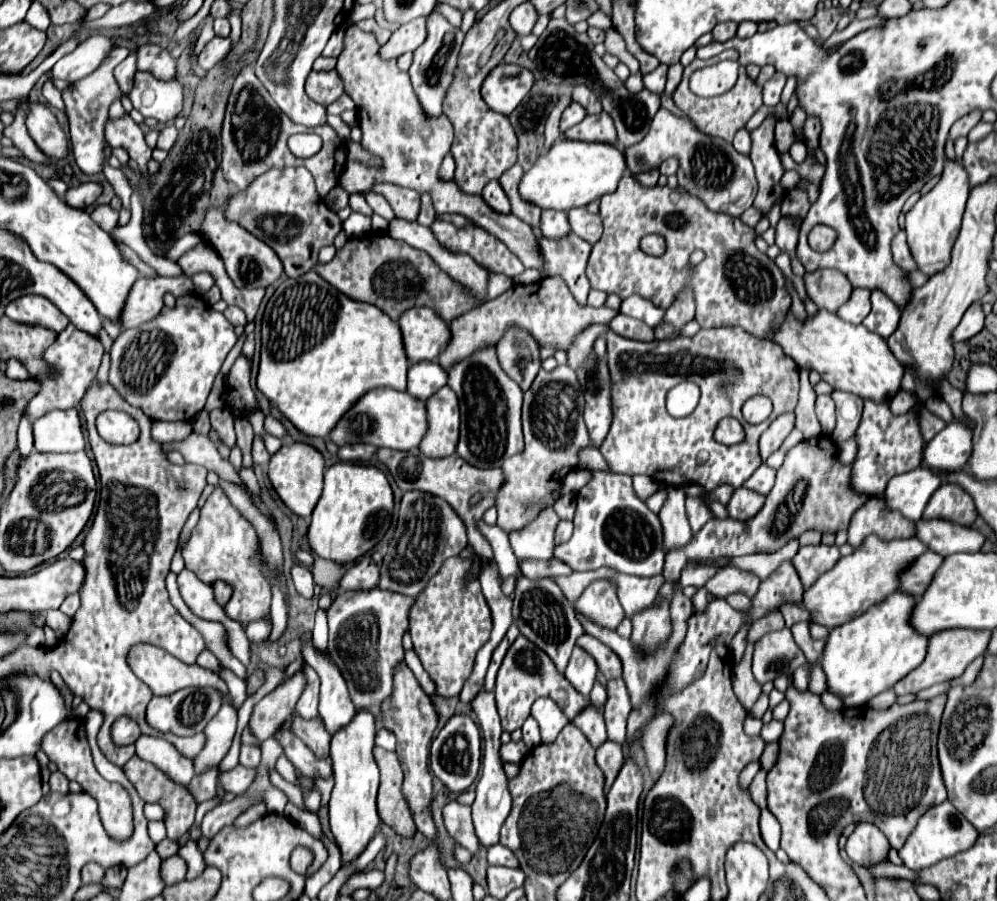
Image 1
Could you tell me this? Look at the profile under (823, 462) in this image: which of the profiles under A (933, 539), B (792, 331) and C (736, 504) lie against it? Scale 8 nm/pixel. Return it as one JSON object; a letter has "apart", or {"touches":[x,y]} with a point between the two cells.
{"A":"apart","B":"apart","C":{"touches":[752,517]}}

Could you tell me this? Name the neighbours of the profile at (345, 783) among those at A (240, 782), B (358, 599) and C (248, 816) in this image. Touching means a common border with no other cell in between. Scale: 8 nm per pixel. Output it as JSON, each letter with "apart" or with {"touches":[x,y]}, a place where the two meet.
{"A":"apart","B":{"touches":[364,709]},"C":"apart"}

